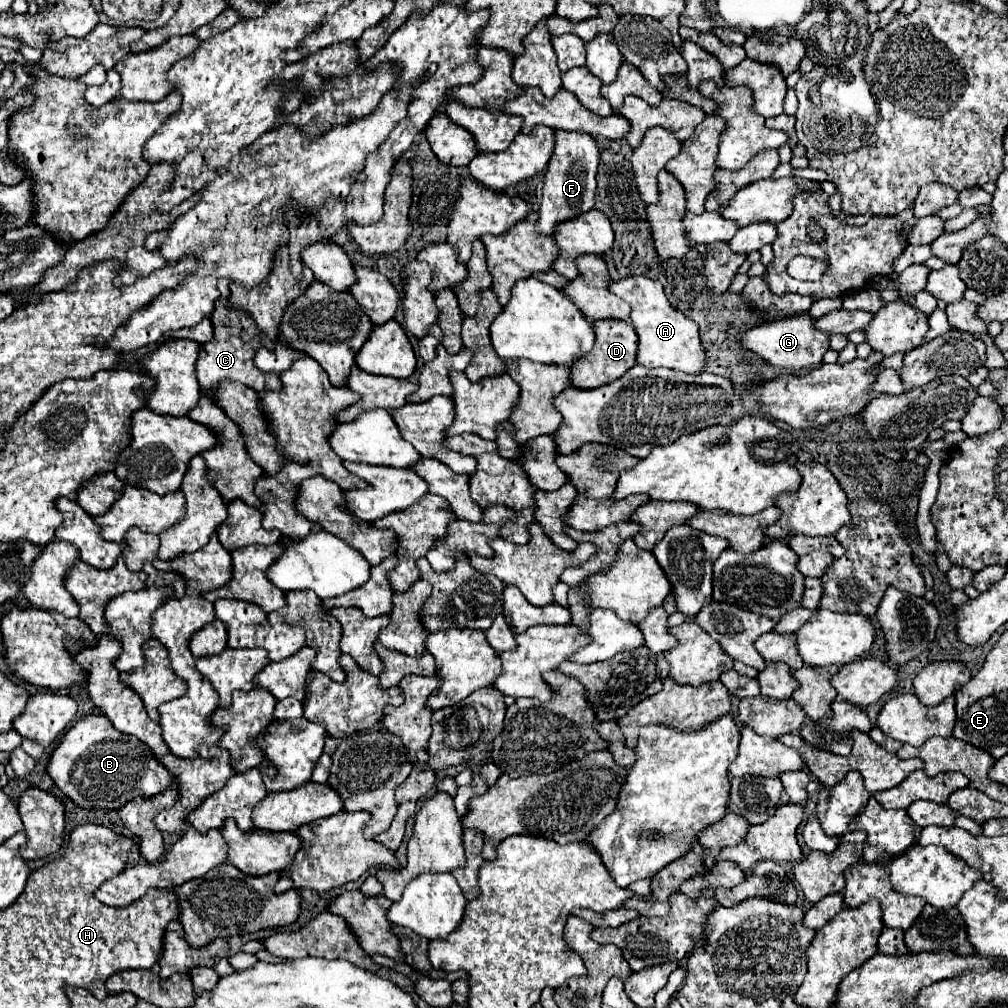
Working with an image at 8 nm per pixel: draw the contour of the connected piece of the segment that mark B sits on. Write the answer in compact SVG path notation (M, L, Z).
M101 713L81 717L53 751L47 771L59 789L85 809L121 809L135 797L153 797L163 789L177 789L179 779L139 741L119 733Z

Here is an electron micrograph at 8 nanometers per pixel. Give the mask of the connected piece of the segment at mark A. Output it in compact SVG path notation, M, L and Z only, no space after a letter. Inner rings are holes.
M643 275L627 277L627 279L611 283L611 291L633 307L631 323L639 337L639 351L637 351L639 365L667 367L667 369L683 371L689 375L699 375L705 371L707 353L705 353L703 341L699 337L699 327L695 325L695 321L691 317L687 317L683 311L675 309L669 303L659 281L653 281Z

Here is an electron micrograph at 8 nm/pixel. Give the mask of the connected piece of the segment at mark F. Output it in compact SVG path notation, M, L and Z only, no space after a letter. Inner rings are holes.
M557 131L555 151L547 167L545 185L543 185L543 201L539 207L539 221L537 221L539 235L553 237L555 227L559 223L575 219L593 209L595 191L597 191L597 183L595 183L597 163L599 163L599 149L591 135Z

